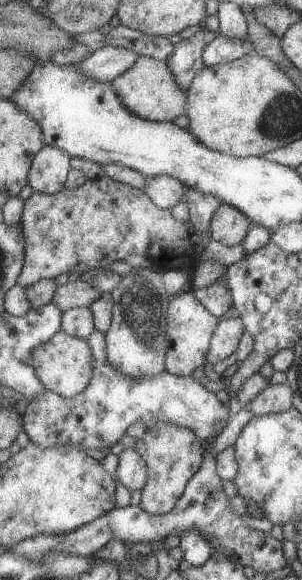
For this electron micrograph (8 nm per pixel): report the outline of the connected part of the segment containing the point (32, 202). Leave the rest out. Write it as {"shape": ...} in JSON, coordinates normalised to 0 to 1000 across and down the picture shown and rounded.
{"shape":[[[351,302],[331,309],[308,309],[305,312],[285,310],[275,319],[252,326],[212,324],[205,329],[192,329],[185,336],[146,336],[142,333],[113,331],[106,338],[79,350],[76,369],[70,374],[70,400],[73,405],[79,405],[79,457],[66,474],[60,476],[56,488],[73,497],[93,495],[99,490],[146,479],[182,481],[192,478],[192,474],[205,474],[205,471],[222,471],[228,476],[235,471],[258,469],[268,472],[285,471],[285,467],[295,469],[311,464],[344,462],[381,450],[411,448],[417,443],[430,443],[430,440],[477,440],[477,443],[487,443],[487,447],[503,450],[507,460],[526,462],[536,467],[566,464],[632,464],[632,472],[623,479],[623,486],[629,486],[636,478],[636,464],[649,453],[669,447],[669,433],[675,433],[675,426],[682,426],[689,417],[699,414],[692,402],[649,398],[649,395],[642,395],[642,388],[636,388],[636,383],[596,384],[596,381],[583,381],[566,362],[523,357],[503,347],[503,343],[490,340],[487,333],[474,326],[457,326],[450,322],[437,322],[434,319],[391,314]]]}

